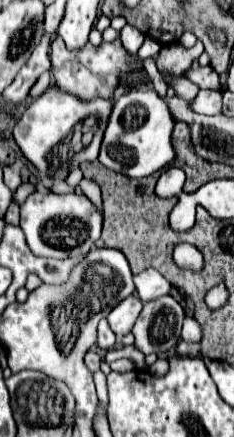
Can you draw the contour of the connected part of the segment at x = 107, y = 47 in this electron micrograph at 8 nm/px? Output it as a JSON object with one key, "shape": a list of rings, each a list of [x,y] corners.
{"shape":[[[56,35],[54,43],[50,45],[50,61],[52,61],[52,77],[56,87],[62,91],[82,99],[82,101],[92,101],[96,97],[102,99],[112,99],[114,91],[120,83],[124,83],[126,75],[132,71],[144,71],[144,63],[138,55],[132,55],[124,49],[122,41],[116,39],[112,43],[102,41],[100,47],[94,47],[92,43],[86,43],[80,49],[70,51],[62,37]]]}

